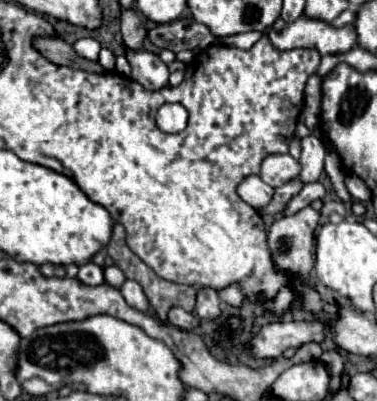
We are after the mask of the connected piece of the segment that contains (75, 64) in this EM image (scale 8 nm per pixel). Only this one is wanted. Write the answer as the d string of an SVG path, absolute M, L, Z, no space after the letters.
M35 37L33 39L33 47L47 57L49 61L53 61L55 65L67 65L71 69L83 69L83 71L93 71L93 73L103 73L103 67L95 61L87 61L83 57L79 57L73 47L69 43L65 43L59 37Z

